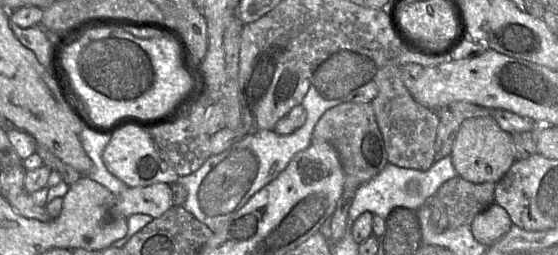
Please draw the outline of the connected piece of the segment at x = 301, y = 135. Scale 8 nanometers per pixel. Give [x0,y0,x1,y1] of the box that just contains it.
[179,83,342,232]

